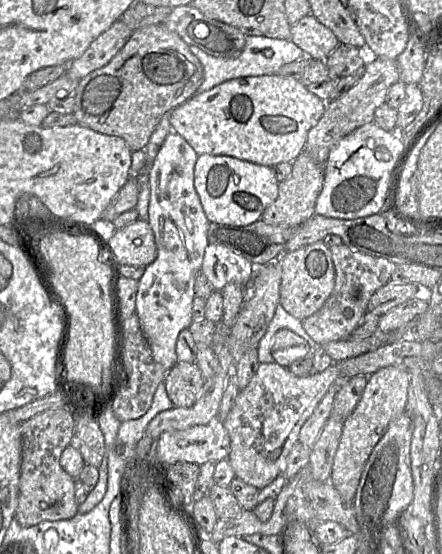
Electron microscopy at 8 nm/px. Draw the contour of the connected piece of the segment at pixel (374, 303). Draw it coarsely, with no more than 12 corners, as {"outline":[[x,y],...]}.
{"outline":[[388,282],[371,296],[378,316],[415,297],[418,284]]}

